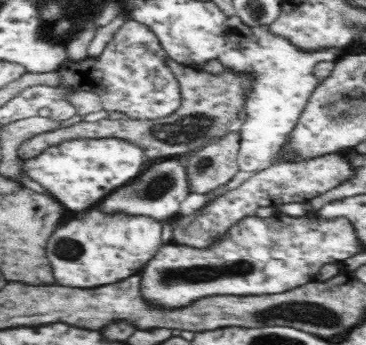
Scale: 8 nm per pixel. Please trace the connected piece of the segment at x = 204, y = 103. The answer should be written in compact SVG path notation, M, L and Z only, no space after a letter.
M172 59L167 65L176 75L181 90L181 105L174 114L166 118L157 119L102 119L96 122L80 121L70 127L40 133L26 140L18 149L18 156L31 159L39 155L45 148L57 146L60 143L72 142L73 139L117 138L125 139L144 151L148 160L158 160L164 157L174 157L194 148L207 146L232 131L241 130L244 120L238 117L240 111L245 110L245 94L253 86L249 76L230 72L228 68L222 74L212 74L202 68L187 67Z

